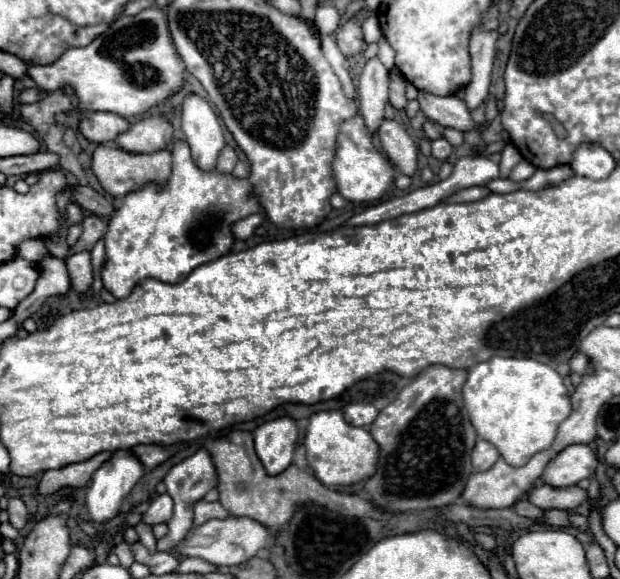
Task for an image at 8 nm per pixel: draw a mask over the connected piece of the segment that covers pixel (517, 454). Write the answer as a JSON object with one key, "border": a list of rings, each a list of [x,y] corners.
{"border":[[[494,356],[488,362],[472,366],[462,394],[472,426],[476,434],[484,438],[476,440],[472,450],[472,468],[476,472],[488,470],[498,460],[498,452],[508,464],[524,466],[536,452],[552,446],[560,422],[572,412],[562,376],[554,368],[528,358]]]}

